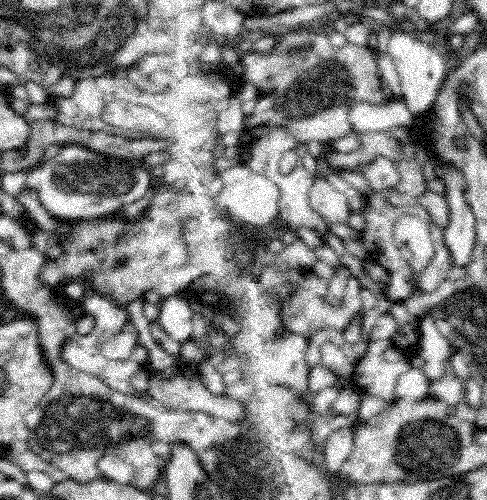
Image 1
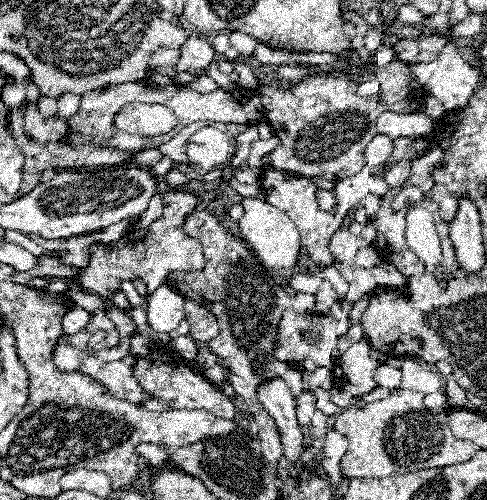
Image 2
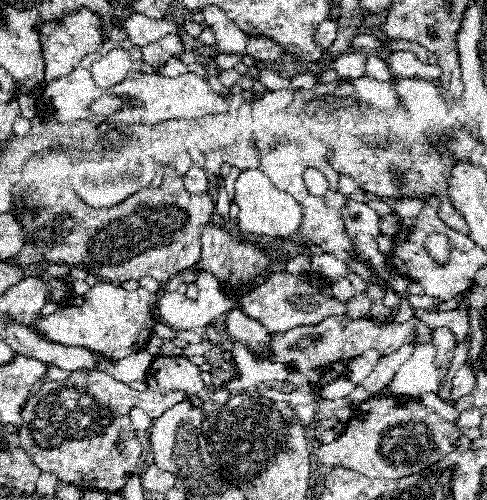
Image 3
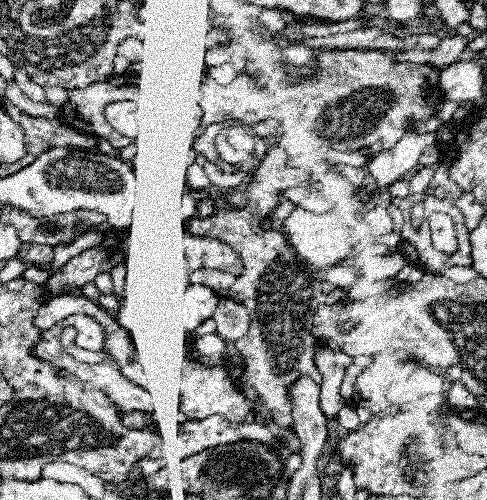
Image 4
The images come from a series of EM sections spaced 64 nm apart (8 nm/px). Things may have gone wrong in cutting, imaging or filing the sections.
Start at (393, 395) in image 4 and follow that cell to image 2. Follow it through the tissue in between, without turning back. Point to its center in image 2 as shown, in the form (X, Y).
(389, 378)

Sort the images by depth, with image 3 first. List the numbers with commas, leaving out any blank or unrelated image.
3, 1, 2, 4

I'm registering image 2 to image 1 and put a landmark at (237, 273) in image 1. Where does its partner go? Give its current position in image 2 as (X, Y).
(257, 306)

